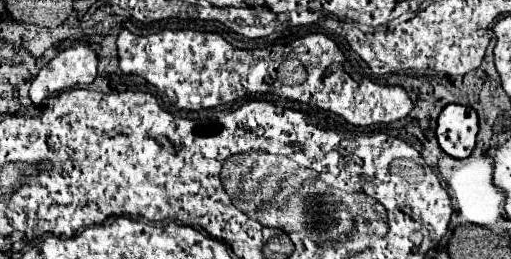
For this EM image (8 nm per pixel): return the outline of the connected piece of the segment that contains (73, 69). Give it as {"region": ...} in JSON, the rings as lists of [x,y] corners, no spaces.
{"region":[[[77,45],[57,53],[47,65],[41,67],[31,83],[29,97],[35,105],[43,99],[73,89],[77,85],[89,85],[97,77],[97,55],[85,45]]]}

